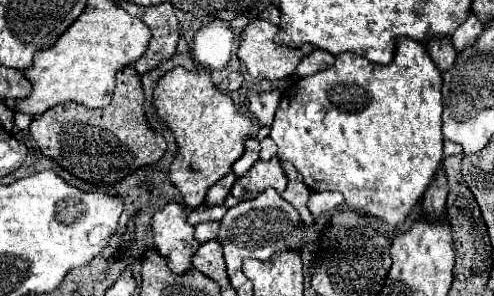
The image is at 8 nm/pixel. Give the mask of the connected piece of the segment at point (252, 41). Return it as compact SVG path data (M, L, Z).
M254 19L250 21L240 37L240 49L238 49L238 59L242 61L242 65L246 67L246 71L254 77L254 79L284 79L296 73L296 67L300 65L300 61L310 55L314 51L312 45L304 45L300 49L292 49L292 47L282 47L274 43L274 35L278 33L278 27L262 21L262 19Z

